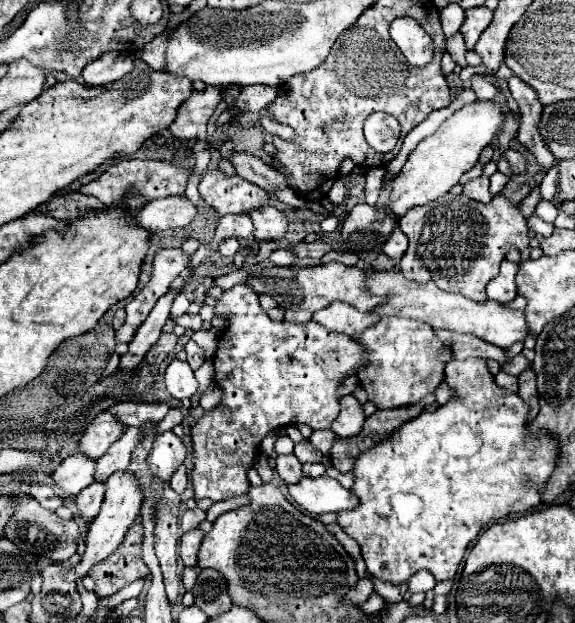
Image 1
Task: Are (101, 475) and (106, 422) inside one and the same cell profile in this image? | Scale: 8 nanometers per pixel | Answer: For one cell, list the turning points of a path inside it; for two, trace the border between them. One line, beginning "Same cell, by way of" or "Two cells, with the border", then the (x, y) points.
Two cells, with the border (97, 460), (122, 436), (125, 427)

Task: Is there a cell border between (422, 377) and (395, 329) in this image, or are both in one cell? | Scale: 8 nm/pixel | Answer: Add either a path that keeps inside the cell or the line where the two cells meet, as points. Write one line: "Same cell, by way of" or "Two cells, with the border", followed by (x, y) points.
Same cell, by way of (423, 343)

